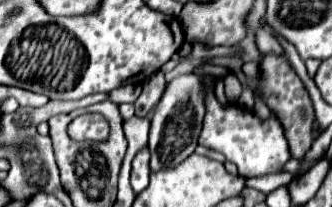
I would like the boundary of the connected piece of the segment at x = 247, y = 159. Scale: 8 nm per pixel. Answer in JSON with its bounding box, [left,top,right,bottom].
[199,77,291,177]

